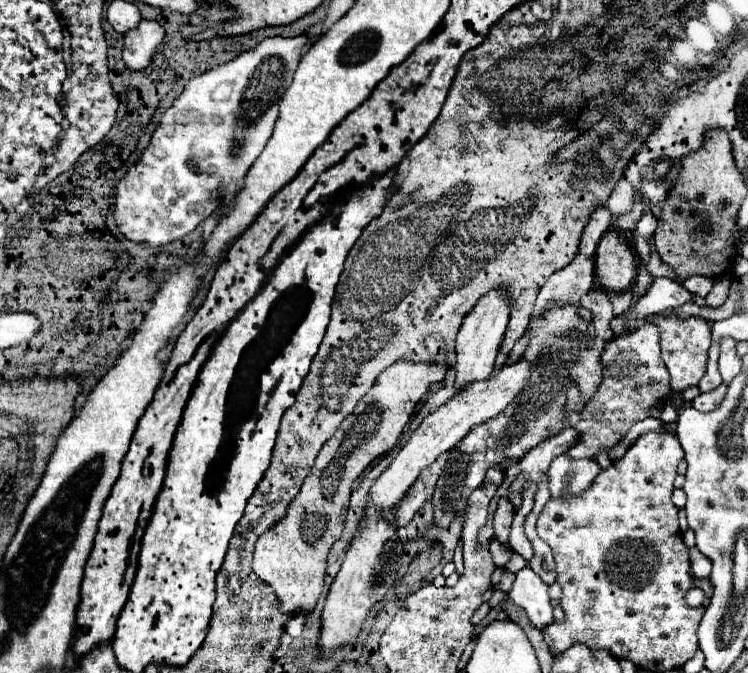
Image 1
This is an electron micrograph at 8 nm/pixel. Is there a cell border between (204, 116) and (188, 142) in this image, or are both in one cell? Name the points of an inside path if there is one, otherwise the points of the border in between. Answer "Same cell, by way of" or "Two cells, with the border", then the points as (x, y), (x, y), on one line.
Same cell, by way of (193, 127)

